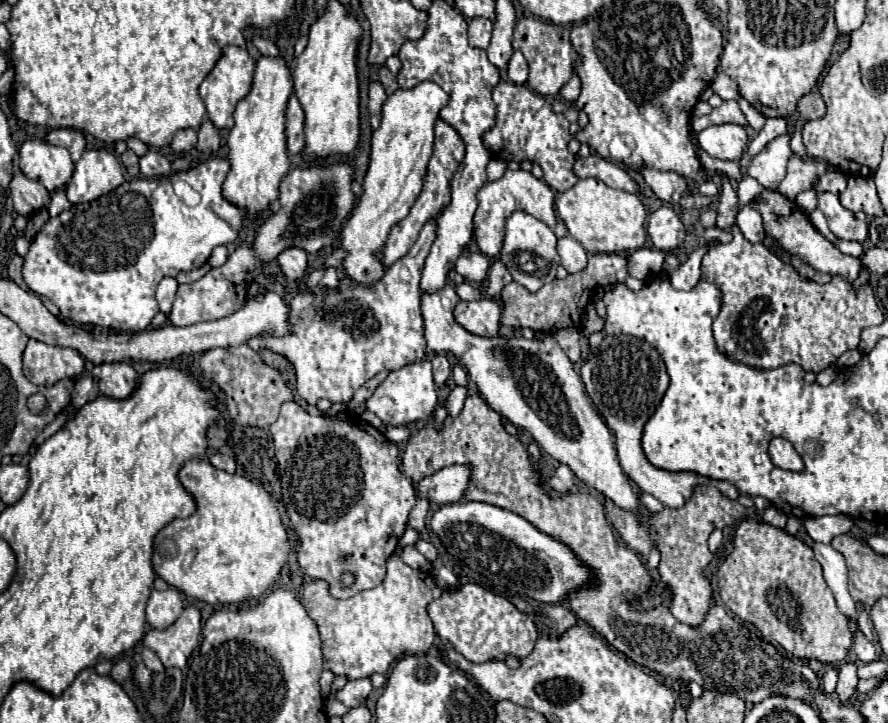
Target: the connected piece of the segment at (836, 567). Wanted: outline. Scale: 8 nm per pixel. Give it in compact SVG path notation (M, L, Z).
M814 542L812 544L812 550L814 550L816 560L824 568L824 578L826 578L828 586L834 592L834 598L836 598L838 608L850 620L856 620L858 618L858 606L850 598L850 594L848 594L848 574L846 574L844 556L840 552L836 552L832 546L826 546L826 544L820 544L820 542Z

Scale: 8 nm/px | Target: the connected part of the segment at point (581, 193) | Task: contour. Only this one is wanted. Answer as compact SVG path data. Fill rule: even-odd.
M584 178L570 190L556 198L558 218L566 224L572 238L576 238L588 252L624 252L638 250L646 242L646 210L636 194L606 186L602 180Z

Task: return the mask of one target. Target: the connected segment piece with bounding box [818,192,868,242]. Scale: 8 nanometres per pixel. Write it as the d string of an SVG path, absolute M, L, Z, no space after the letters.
M824 192L820 194L818 200L818 208L824 212L830 230L834 232L836 238L840 240L856 240L856 242L864 242L868 236L868 222L858 220L854 216L854 212L846 210L836 194Z

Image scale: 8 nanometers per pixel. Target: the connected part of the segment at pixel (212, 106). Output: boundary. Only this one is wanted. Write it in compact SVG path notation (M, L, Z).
M226 46L222 58L216 62L216 66L212 68L212 72L204 78L204 82L200 84L200 96L204 100L208 118L212 120L212 124L222 130L222 128L232 128L232 114L236 104L250 92L252 88L252 80L254 80L254 68L256 62L254 58L238 46Z

